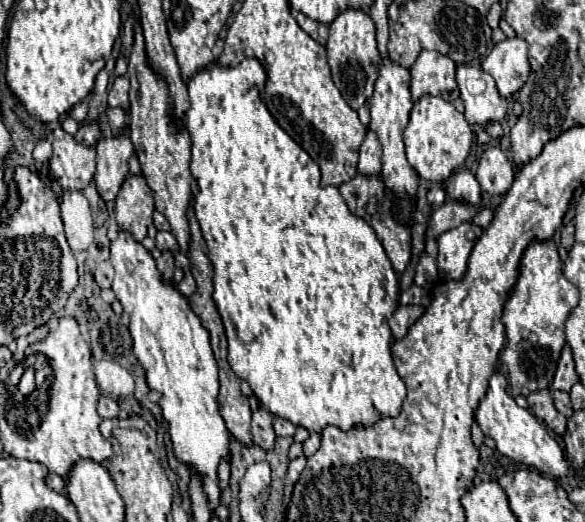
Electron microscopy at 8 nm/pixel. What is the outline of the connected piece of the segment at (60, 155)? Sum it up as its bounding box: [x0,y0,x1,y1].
[49,125,95,191]

